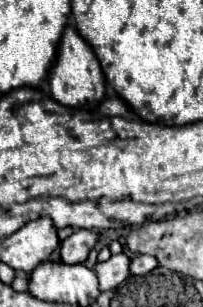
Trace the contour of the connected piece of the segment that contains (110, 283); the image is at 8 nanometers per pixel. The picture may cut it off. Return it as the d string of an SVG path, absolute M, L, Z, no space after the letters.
M120 252L108 262L96 264L96 276L100 280L100 290L114 290L130 276L130 256Z

